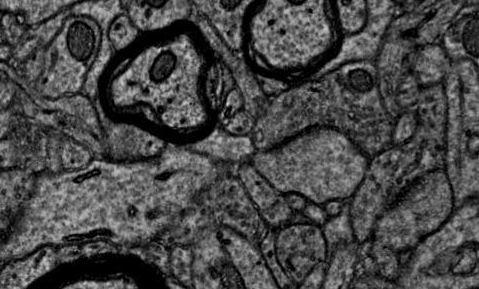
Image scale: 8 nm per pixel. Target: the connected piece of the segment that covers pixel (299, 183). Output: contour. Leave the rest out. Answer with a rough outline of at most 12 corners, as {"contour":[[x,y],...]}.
{"contour":[[317,126],[250,162],[277,192],[351,199],[370,158]]}

